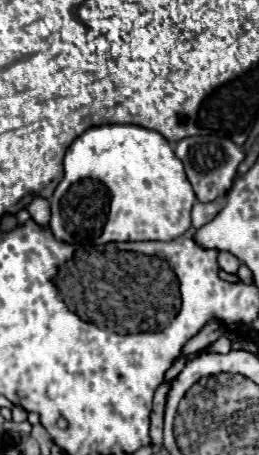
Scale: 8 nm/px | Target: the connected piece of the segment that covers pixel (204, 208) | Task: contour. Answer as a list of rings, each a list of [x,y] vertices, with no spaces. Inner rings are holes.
[[[196,201],[194,207],[192,207],[192,225],[198,229],[204,223],[212,221],[216,217],[216,213],[220,211],[220,207],[222,207],[222,201],[212,201],[212,203]]]

